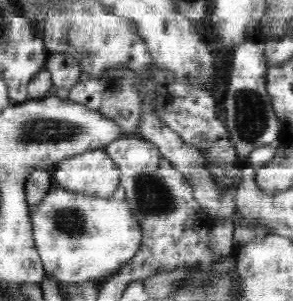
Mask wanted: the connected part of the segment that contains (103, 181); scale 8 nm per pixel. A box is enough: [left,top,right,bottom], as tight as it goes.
[52,148,120,196]

